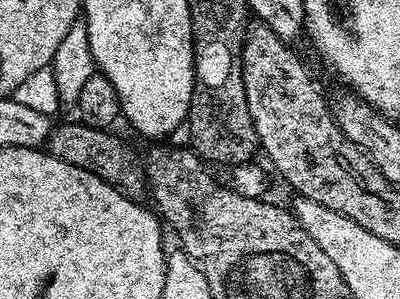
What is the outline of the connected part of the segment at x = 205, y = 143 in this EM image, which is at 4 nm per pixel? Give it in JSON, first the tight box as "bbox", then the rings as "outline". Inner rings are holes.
{"bbox":[186,81,258,163],"outline":[[[230,81],[227,87],[213,91],[192,92],[186,120],[187,142],[201,160],[212,163],[251,163],[258,151],[256,130],[250,117],[250,109],[244,96],[244,82]]]}

